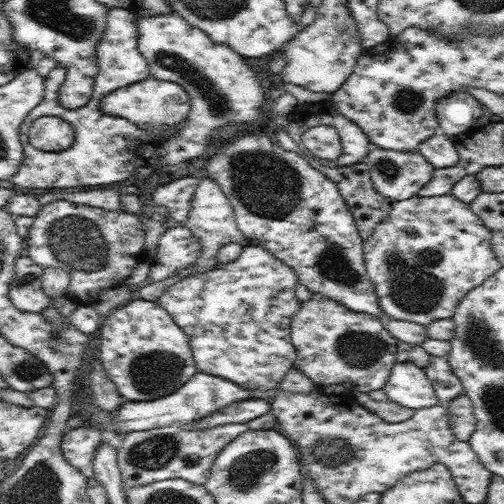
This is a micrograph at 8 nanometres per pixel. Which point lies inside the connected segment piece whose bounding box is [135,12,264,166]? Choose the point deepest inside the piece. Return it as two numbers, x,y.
224,90

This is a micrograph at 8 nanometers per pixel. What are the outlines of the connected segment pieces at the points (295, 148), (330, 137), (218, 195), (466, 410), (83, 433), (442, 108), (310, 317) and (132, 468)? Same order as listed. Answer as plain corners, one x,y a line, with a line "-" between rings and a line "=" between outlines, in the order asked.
285,127
278,131
278,141
277,144
280,145
286,151
296,152
301,155
312,168
322,172
328,180
333,180
332,182
337,184
338,191
344,199
344,202
348,205
350,212
353,214
353,219
355,220
357,229
359,230
360,236
363,240
368,240
370,235
373,233
374,227
379,223
379,221
386,216
390,210
392,210
392,205
394,201
380,194
374,186
372,186
372,178
370,176
370,171
368,165
365,162
360,162
356,164
351,164
350,166
336,166
330,167
327,165
321,165
313,156
306,155
299,147
297,142
293,141
293,138
288,136
=
312,125
300,139
309,152
331,162
335,161
343,151
341,138
333,126
=
207,177
202,178
198,187
196,187
191,202
191,209
189,210
188,218
185,220
184,224
199,240
199,243
203,248
202,254
193,265
180,269
175,275
158,282
151,282
144,285
144,288
139,290
140,298
148,301
157,301
161,298
163,292
175,282
178,282
187,276
192,276
194,273
213,269
214,266
218,264
217,254
222,245
228,244
229,242
237,242
245,247
249,244
244,233
238,228
236,215
234,209
231,207
229,198
224,194
224,191
220,189
220,186
216,182
=
462,394
446,404
446,407
449,410
449,423
454,436
469,442
477,423
472,401
=
86,423
81,427
67,429
67,433
62,437
61,451
64,458
89,479
93,476
93,458
96,449
102,442
101,428
=
466,90
441,98
434,108
440,124
439,131
451,139
476,124
486,113
482,102
=
312,292
312,294
312,298
301,302
300,308
290,322
290,336
297,352
294,366
314,381
316,386
342,384
347,388
350,387
353,393
369,393
372,390
383,389
396,363
395,358
400,341
384,327
384,321
372,314
350,310
341,302
326,298
320,293
=
228,423
196,430
174,424
126,433
117,450
123,490
127,493
133,486
146,486
169,478
183,478
196,484
205,484
219,452
248,429
247,423

